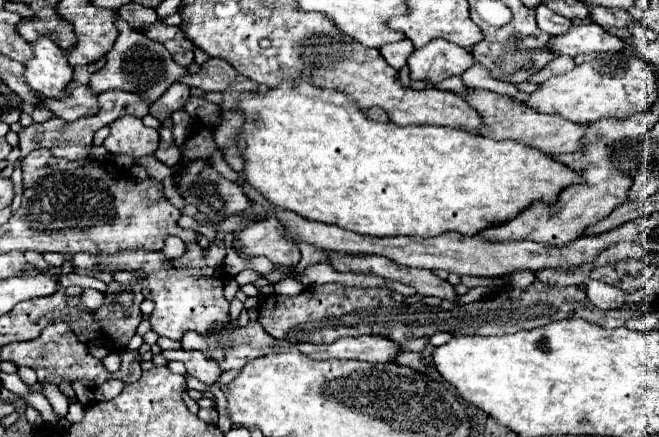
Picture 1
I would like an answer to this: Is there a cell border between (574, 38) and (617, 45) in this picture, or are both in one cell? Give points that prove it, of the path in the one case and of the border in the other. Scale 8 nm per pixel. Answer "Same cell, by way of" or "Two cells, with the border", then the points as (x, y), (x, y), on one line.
Same cell, by way of (575, 39), (597, 45)

